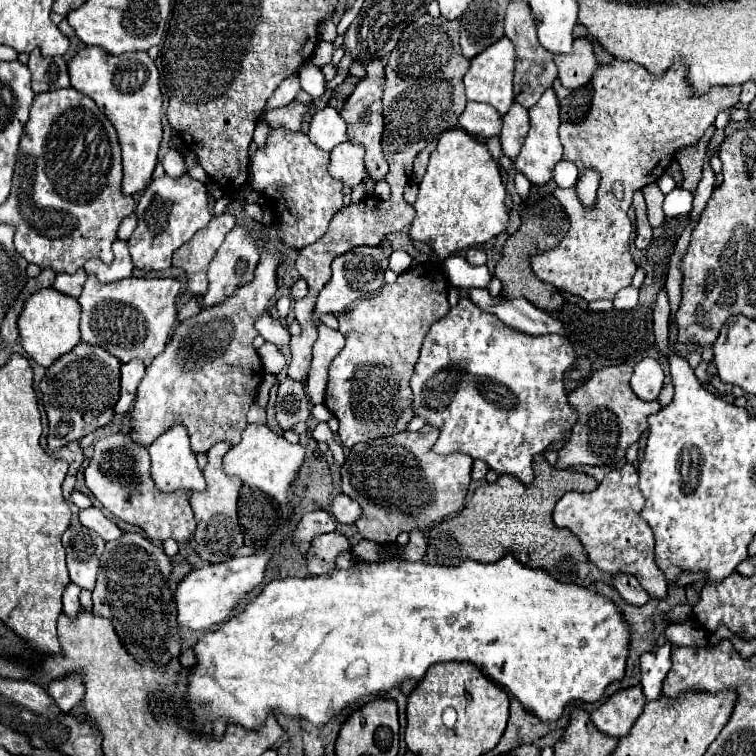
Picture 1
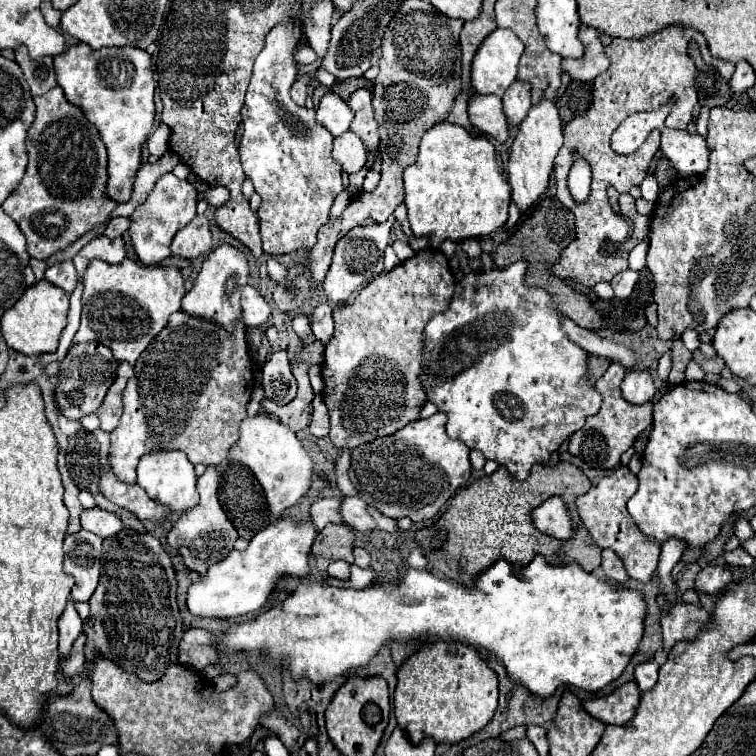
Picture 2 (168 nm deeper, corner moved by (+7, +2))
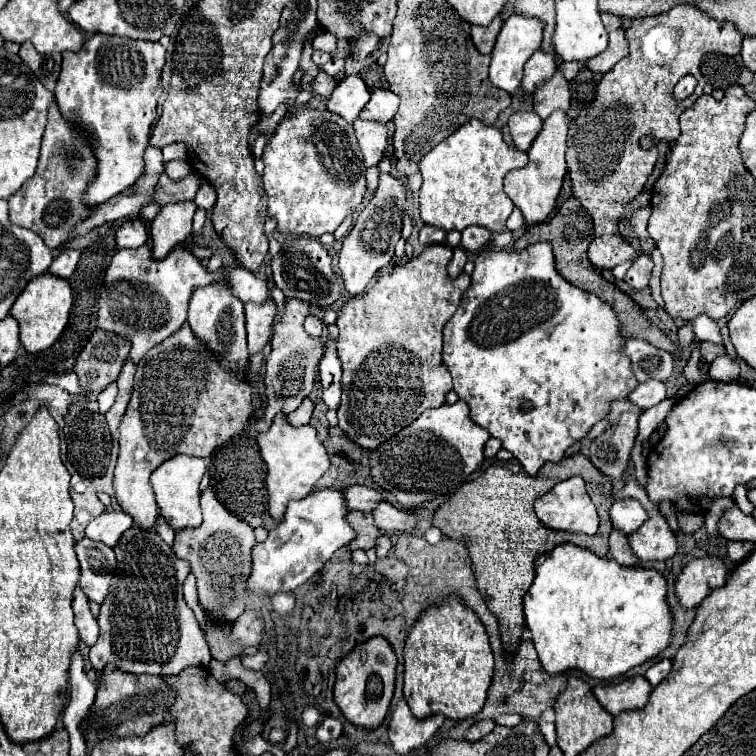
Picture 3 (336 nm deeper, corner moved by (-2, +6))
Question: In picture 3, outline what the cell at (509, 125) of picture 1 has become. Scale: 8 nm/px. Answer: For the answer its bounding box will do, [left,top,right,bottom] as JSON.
[521,51,555,95]

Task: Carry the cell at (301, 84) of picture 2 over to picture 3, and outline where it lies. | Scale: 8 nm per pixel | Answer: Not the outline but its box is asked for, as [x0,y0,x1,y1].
[311,69,337,97]

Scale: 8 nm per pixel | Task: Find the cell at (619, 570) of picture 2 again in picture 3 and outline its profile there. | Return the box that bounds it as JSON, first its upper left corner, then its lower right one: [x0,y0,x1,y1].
[609,531,639,567]

